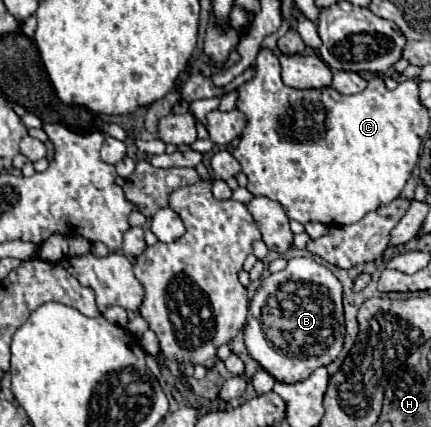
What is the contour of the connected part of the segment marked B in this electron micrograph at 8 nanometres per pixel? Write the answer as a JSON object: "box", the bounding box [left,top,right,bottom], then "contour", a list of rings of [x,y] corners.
{"box":[244,258,344,382],"contour":[[[292,258],[282,272],[270,274],[256,290],[244,324],[248,354],[278,382],[306,380],[316,368],[336,360],[344,344],[342,284],[312,258]]]}

